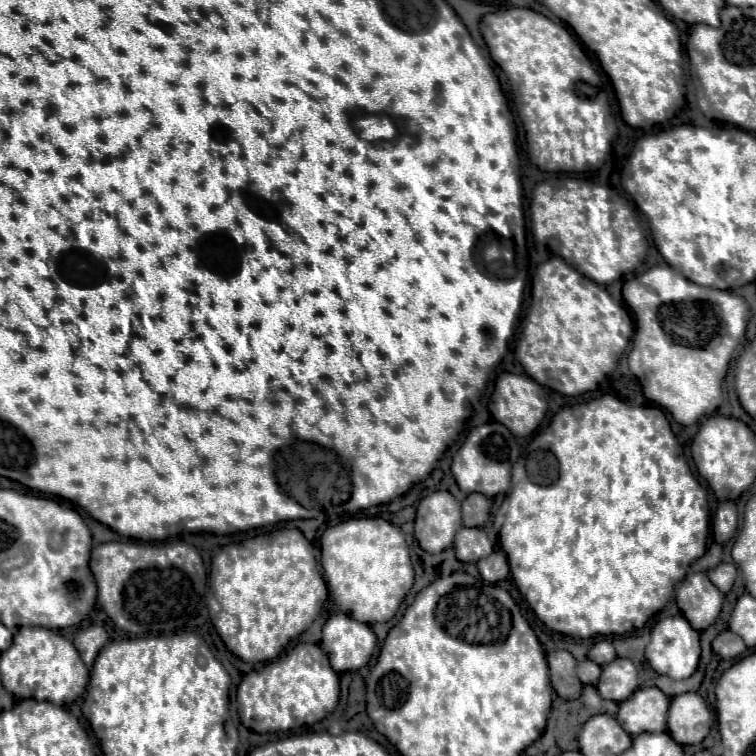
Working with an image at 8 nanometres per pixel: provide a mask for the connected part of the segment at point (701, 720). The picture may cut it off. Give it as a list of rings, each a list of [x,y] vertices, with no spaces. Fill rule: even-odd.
[[[697,693],[673,697],[667,715],[667,729],[679,745],[699,745],[711,729],[707,703]]]

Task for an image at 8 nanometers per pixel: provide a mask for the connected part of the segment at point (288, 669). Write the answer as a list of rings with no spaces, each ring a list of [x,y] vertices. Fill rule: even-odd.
[[[299,643],[285,657],[267,663],[261,671],[244,674],[237,689],[241,723],[255,733],[289,731],[325,719],[337,705],[340,676],[331,669],[319,645]]]

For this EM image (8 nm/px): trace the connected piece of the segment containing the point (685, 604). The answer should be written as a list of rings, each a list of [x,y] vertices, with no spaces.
[[[687,573],[677,585],[677,607],[695,631],[715,623],[721,613],[723,593],[707,579],[705,573]]]

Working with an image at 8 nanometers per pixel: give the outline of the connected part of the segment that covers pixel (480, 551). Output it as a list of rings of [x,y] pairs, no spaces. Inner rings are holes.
[[[463,527],[455,535],[455,555],[459,561],[469,563],[469,561],[479,561],[487,557],[493,551],[493,545],[483,529],[477,527]]]

